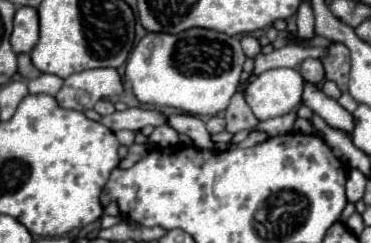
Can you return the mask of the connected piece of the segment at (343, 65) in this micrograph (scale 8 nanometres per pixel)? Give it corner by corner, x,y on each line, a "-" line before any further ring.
331,44
329,54
321,60
327,72
327,80
333,80
341,92
347,92
349,80
349,50
343,44

